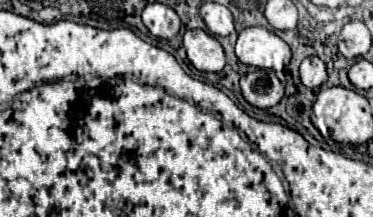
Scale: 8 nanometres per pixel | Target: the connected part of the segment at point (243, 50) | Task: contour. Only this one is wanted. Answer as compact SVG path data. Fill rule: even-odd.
M245 28L235 44L237 58L253 68L283 70L291 60L289 46L267 28Z

